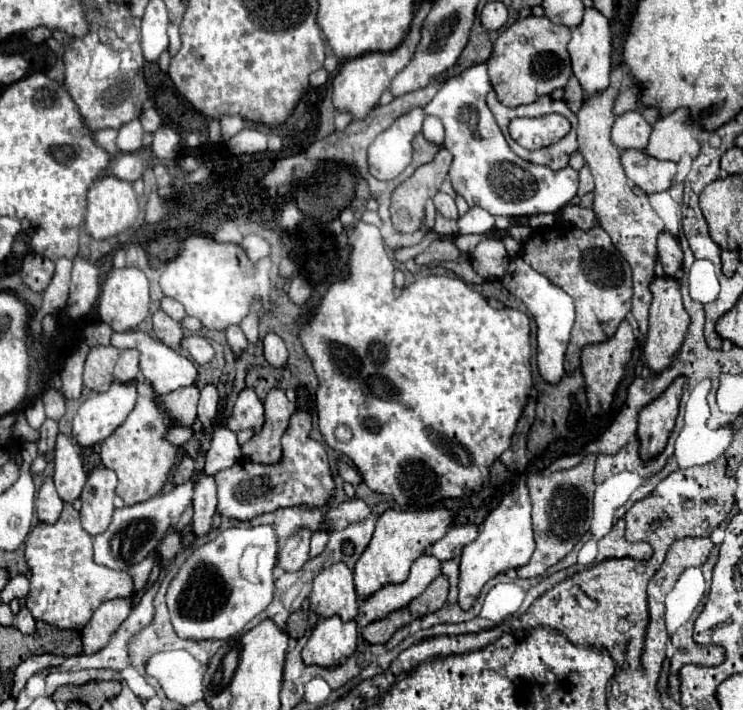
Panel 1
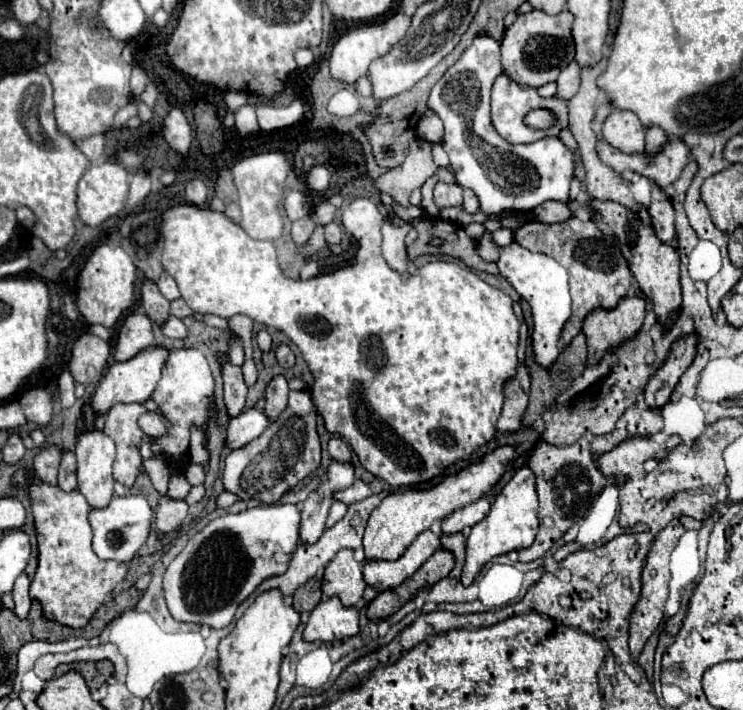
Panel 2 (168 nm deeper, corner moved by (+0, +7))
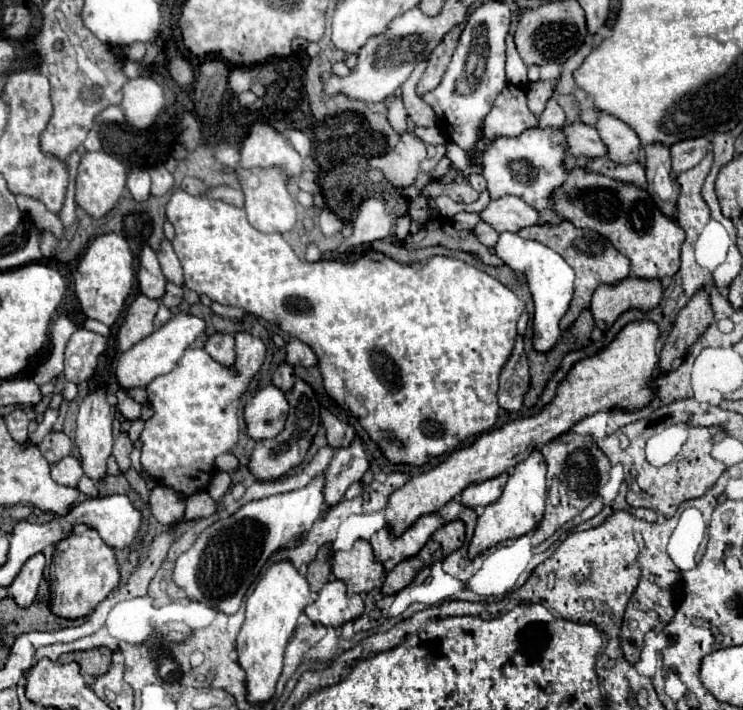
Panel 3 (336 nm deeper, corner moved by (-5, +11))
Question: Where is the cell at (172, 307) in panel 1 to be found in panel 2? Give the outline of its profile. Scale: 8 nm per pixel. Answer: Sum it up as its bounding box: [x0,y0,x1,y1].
[157,274,179,302]

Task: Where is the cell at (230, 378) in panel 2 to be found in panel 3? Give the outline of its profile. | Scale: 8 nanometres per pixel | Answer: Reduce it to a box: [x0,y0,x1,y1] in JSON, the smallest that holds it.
[204,334,234,366]

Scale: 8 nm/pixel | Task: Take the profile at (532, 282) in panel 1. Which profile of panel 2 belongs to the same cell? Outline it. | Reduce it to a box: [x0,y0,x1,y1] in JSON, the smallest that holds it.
[497,242,571,368]

